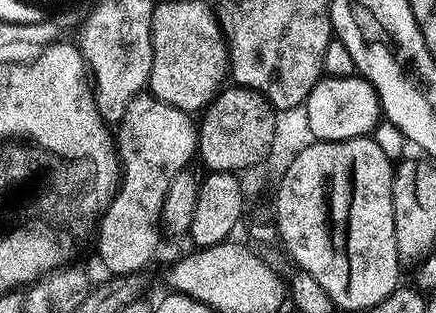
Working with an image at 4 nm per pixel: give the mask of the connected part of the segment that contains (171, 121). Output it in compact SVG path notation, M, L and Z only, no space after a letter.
M138 95L119 122L115 144L121 163L121 180L113 202L101 214L95 230L97 253L110 274L140 273L156 255L157 244L161 241L161 212L167 187L171 187L175 175L186 172L188 165L185 164L192 157L194 160L197 153L197 125L190 114L163 103L158 97Z

